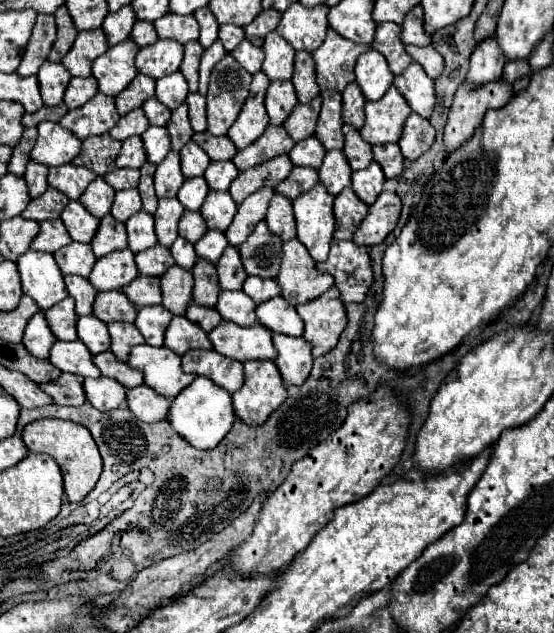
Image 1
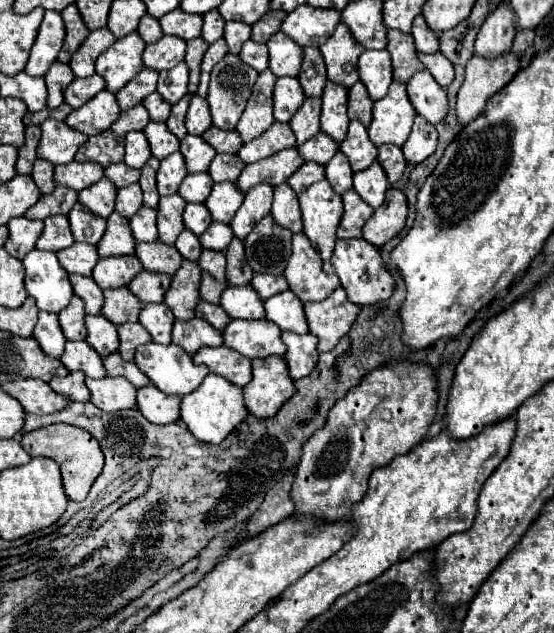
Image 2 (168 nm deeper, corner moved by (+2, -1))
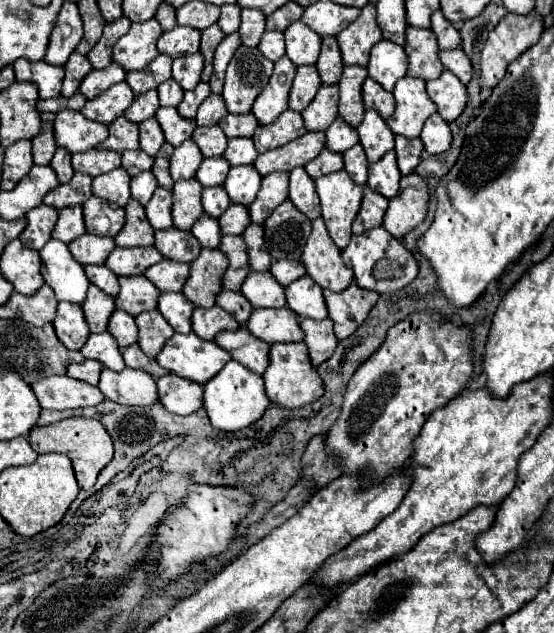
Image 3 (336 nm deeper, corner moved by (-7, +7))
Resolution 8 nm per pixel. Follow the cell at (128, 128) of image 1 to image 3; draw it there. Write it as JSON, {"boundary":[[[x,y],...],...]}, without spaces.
{"boundary":[[[152,89],[152,91],[144,93],[144,95],[138,95],[138,97],[134,99],[134,103],[128,107],[128,111],[124,113],[124,117],[126,117],[126,119],[132,119],[134,123],[142,123],[144,119],[154,117],[154,113],[156,113],[158,107],[160,107],[160,103],[158,103],[158,93]]]}

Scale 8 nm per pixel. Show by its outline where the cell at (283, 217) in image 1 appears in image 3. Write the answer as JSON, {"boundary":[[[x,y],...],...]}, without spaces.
{"boundary":[[[296,167],[290,173],[290,199],[308,219],[314,221],[320,217],[320,199],[316,195],[316,185],[302,167]]]}

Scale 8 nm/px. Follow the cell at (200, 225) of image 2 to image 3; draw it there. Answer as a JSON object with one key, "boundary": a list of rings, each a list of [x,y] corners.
{"boundary":[[[222,185],[218,187],[208,187],[204,189],[202,193],[202,205],[204,205],[204,211],[210,215],[210,217],[220,217],[228,207],[230,207],[230,199],[228,199],[228,193],[224,191]]]}

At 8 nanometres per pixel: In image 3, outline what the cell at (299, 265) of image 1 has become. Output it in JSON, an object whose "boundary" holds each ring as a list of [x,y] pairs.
{"boundary":[[[316,219],[312,223],[312,233],[302,253],[302,263],[306,265],[308,275],[322,287],[330,291],[346,289],[354,275],[352,269],[344,265],[340,259],[340,249],[334,245],[332,237],[324,227],[324,219]]]}

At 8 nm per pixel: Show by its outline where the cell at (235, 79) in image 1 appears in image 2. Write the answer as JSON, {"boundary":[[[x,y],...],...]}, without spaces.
{"boundary":[[[227,53],[211,71],[209,109],[213,125],[223,131],[235,129],[245,103],[255,85],[257,71],[241,61],[239,55]]]}

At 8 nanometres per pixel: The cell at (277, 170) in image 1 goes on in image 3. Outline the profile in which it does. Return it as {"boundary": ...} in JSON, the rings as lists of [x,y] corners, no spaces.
{"boundary":[[[308,131],[302,137],[298,137],[292,143],[286,143],[278,149],[260,153],[254,161],[254,167],[260,171],[260,175],[268,175],[272,171],[286,171],[290,173],[296,167],[304,167],[310,163],[318,153],[326,147],[326,135],[322,131]]]}

